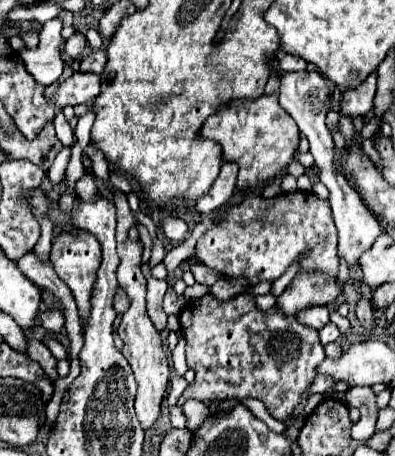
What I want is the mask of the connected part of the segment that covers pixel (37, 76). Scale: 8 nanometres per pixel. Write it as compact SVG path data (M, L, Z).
M58 18L48 20L40 30L38 46L34 50L24 48L18 52L26 70L42 86L56 82L64 70L62 48L60 48L62 46L60 30L62 30L62 22Z

